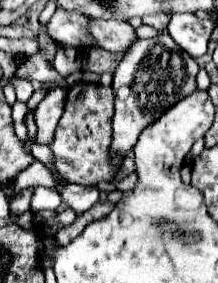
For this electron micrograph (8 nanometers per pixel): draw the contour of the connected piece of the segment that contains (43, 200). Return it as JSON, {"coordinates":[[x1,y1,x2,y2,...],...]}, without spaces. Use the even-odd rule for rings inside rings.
{"coordinates":[[37,185,37,187,33,189,33,199,31,199,29,211,31,211,31,213,39,213,39,211,45,211,45,209,55,211,59,205,61,205,61,195,55,193,55,189]]}

